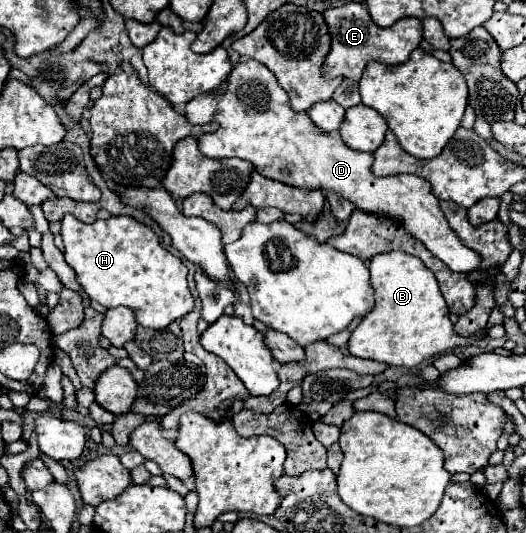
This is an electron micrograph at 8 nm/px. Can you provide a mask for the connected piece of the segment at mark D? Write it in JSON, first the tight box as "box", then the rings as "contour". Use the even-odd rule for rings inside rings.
{"box":[186,59,480,273],"contour":[[[246,59],[244,63],[240,61],[230,79],[228,79],[228,89],[222,95],[198,95],[192,101],[186,103],[186,119],[190,123],[212,123],[216,121],[220,127],[214,133],[206,133],[198,139],[198,149],[212,159],[222,159],[222,157],[240,157],[248,163],[254,165],[254,169],[274,181],[292,185],[292,187],[300,187],[300,189],[322,189],[322,191],[334,191],[342,197],[346,197],[348,201],[352,201],[360,211],[366,213],[376,213],[376,215],[386,215],[386,217],[394,217],[400,223],[404,223],[404,229],[414,235],[416,239],[420,239],[426,249],[438,257],[442,263],[446,263],[452,271],[456,273],[470,273],[480,265],[480,255],[472,249],[468,249],[450,229],[438,199],[432,195],[430,191],[430,183],[418,175],[392,175],[392,177],[374,177],[370,173],[372,161],[374,157],[370,153],[358,153],[352,151],[350,147],[344,145],[344,141],[340,139],[338,131],[322,131],[318,129],[312,119],[302,111],[296,113],[290,107],[290,99],[288,93],[278,85],[276,77],[272,75],[272,71],[268,71],[268,67],[264,67],[262,63],[256,63],[254,59]]]}

